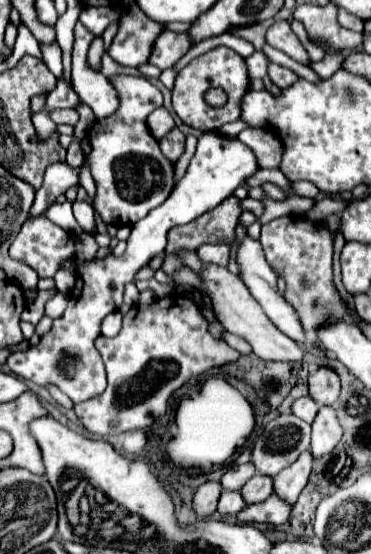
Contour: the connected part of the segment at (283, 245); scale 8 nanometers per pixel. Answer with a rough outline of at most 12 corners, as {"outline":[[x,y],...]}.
{"outline":[[301,215],[263,225],[269,265],[305,331],[347,319],[333,239]]}

